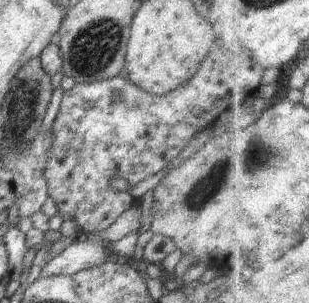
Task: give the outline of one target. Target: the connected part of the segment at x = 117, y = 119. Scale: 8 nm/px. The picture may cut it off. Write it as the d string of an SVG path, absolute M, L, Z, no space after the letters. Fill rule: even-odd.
M213 45L189 83L167 95L145 93L126 74L105 81L75 84L72 89L65 90L57 118L53 121L52 145L43 171L48 196L57 205L57 213L76 221L84 236L95 238L135 205L135 198L128 191L111 189L113 177L123 177L129 186L137 185L166 168L193 137L204 137L228 121L250 115L257 107L256 99L263 85L265 69L267 67L257 63L249 53L223 53ZM115 91L121 93L119 99L113 99Z

